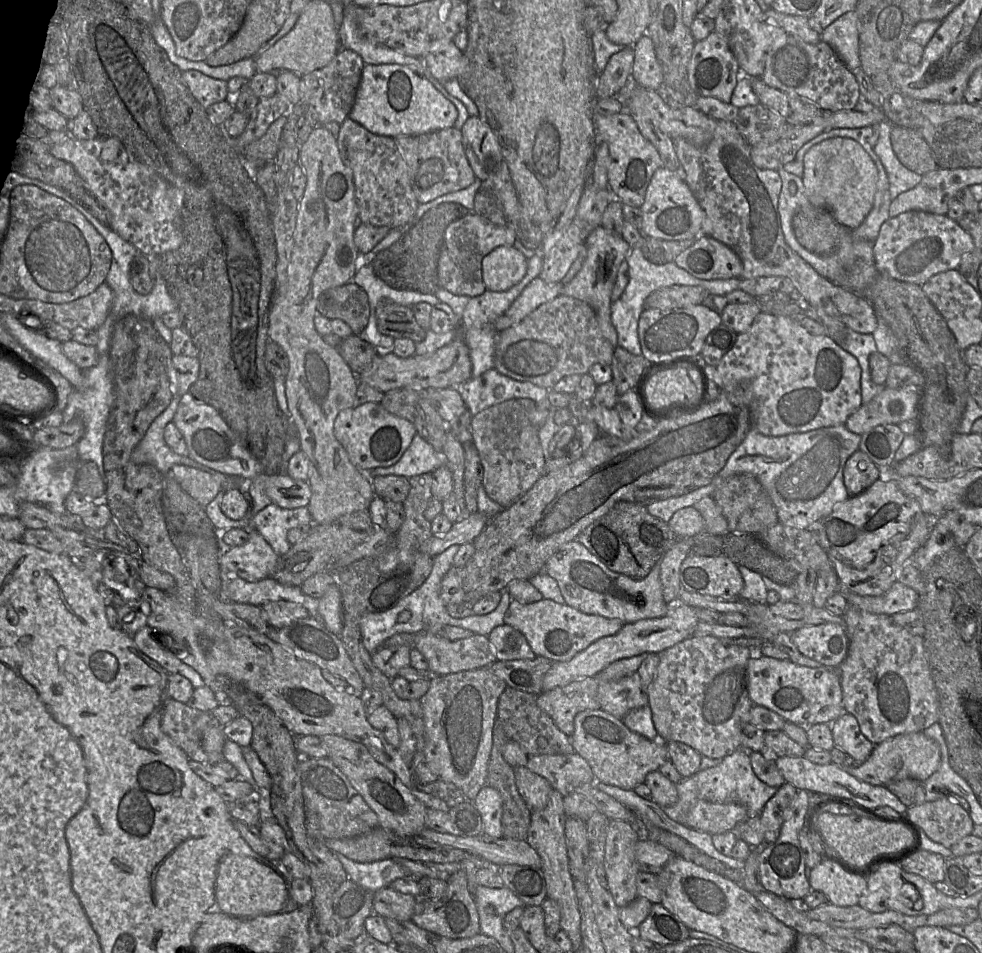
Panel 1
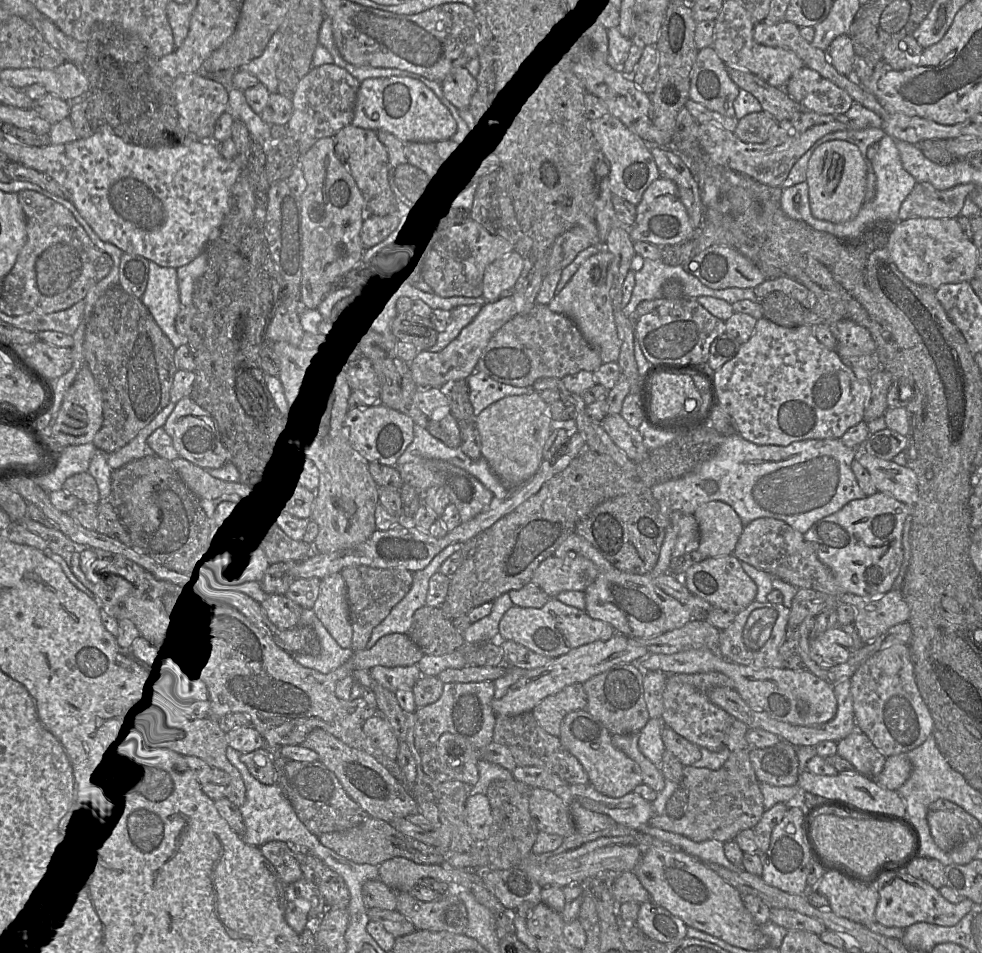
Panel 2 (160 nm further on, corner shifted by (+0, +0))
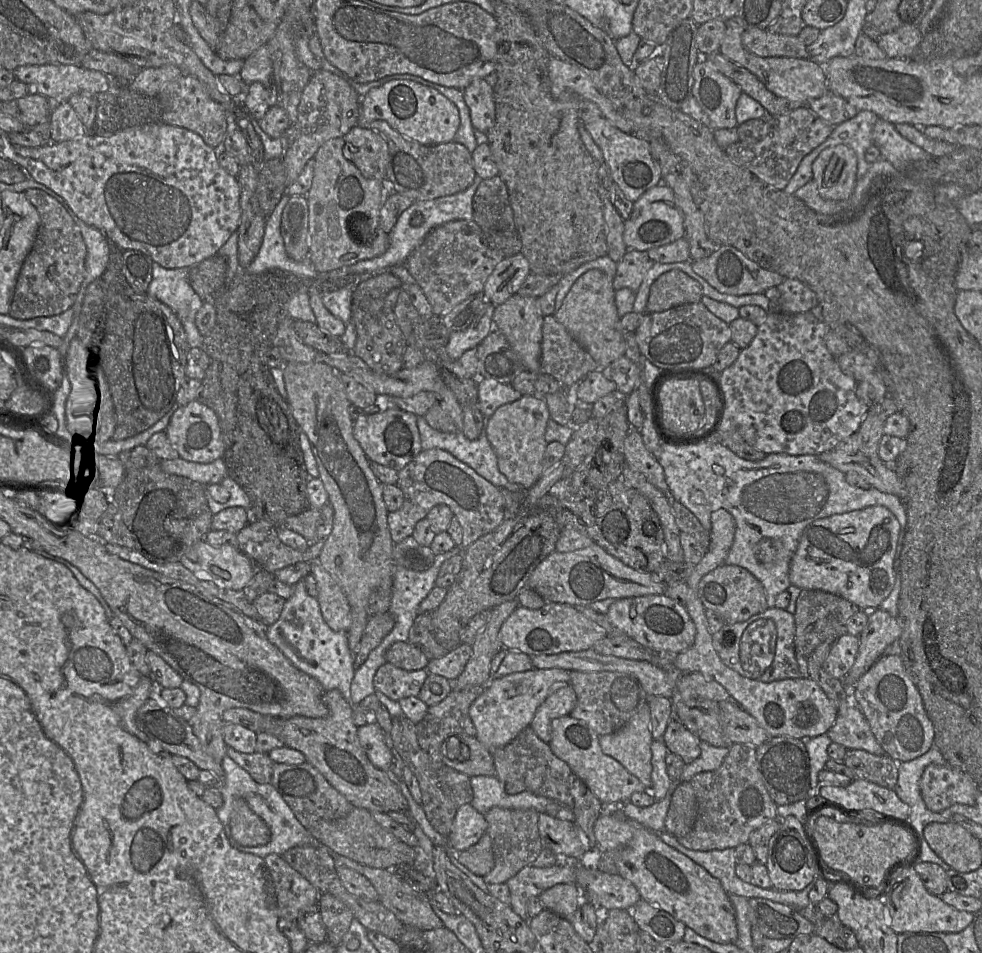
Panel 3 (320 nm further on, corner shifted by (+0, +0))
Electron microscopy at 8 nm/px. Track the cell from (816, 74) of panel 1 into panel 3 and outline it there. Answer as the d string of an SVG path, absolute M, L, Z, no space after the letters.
M831 91L811 100L807 106L832 126L853 118L859 111L846 99Z

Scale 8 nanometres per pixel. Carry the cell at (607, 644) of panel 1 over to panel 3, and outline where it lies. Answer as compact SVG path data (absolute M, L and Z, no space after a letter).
M561 668L536 669L491 678L485 690L471 704L470 718L476 728L476 738L489 750L512 741L530 726L536 710L550 692L560 684L569 684L570 671Z

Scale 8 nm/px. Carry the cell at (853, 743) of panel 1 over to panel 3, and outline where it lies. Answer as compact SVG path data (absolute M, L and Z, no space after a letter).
M848 749L844 764L853 771L855 778L889 789L895 788L898 779L898 763L887 754L878 756L865 750Z

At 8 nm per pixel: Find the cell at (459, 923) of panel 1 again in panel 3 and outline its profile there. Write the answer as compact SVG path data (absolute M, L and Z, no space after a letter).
M334 855L334 859L336 859L337 867L345 866L364 875L374 886L378 894L378 901L389 909L405 926L415 927L422 931L444 927L442 920L432 909L430 893L414 889L394 870L373 868L342 855Z

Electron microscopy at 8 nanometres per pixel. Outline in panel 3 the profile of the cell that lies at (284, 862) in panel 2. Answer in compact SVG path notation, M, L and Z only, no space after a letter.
M271 853L264 860L273 880L280 918L296 921L301 915L318 909L320 892L281 855Z

